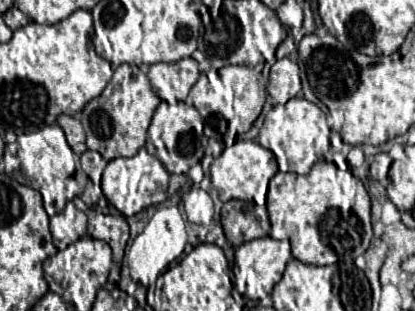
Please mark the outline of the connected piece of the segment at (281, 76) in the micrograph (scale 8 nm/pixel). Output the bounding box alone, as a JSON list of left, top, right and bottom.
[266,57,302,105]

